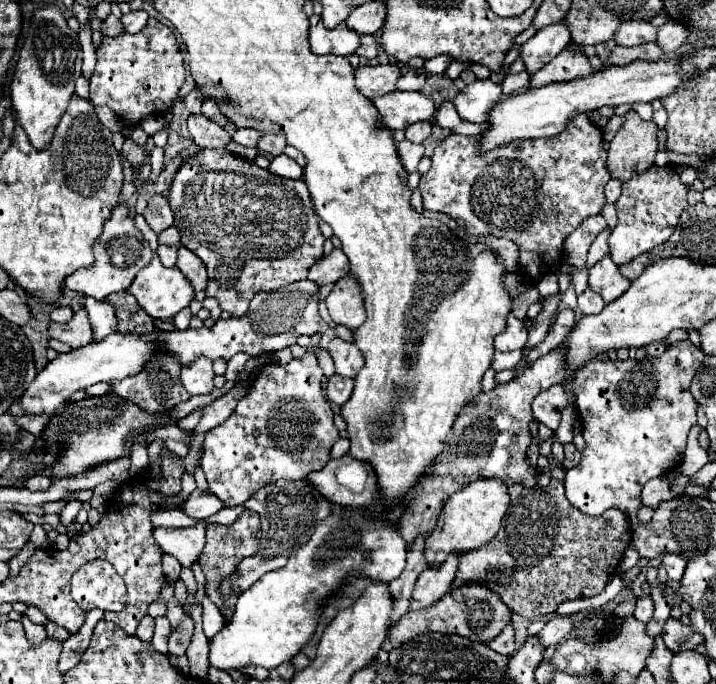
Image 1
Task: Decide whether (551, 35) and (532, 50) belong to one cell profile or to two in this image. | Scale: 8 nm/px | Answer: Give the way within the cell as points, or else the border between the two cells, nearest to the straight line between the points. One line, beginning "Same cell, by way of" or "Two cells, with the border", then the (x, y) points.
Same cell, by way of (541, 41)

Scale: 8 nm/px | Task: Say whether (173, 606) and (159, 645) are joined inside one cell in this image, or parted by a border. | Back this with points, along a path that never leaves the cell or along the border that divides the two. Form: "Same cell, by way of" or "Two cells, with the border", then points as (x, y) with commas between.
Two cells, with the border (166, 616), (166, 618), (168, 618), (171, 624), (171, 634), (167, 645), (167, 655)

